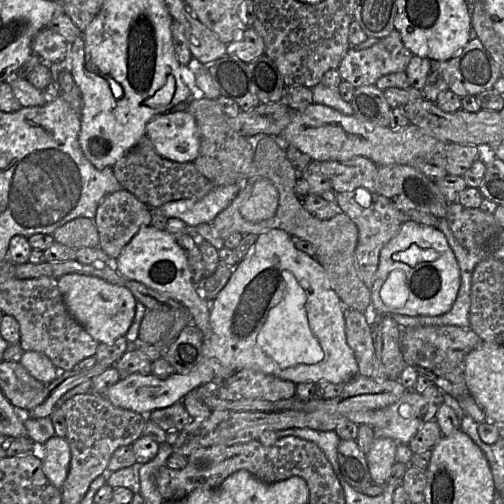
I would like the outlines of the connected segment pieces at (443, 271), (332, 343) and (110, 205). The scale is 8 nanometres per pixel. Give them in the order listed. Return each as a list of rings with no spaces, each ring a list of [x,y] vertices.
[[[404,222],[382,248],[370,288],[371,305],[377,314],[440,316],[453,306],[460,288],[460,268],[454,252],[438,228]]]
[[[272,229],[257,236],[248,255],[234,271],[212,303],[209,313],[211,336],[203,339],[201,363],[188,374],[174,373],[161,379],[151,374],[131,374],[108,388],[104,396],[116,407],[148,415],[156,409],[181,403],[184,396],[211,381],[224,381],[241,369],[270,374],[295,384],[302,382],[347,383],[358,373],[358,362],[347,343],[343,303],[332,289],[328,276],[318,260],[298,250],[291,235]]]
[[[125,189],[107,195],[99,204],[94,223],[99,235],[99,248],[110,258],[118,258],[141,227],[151,224],[150,207]]]

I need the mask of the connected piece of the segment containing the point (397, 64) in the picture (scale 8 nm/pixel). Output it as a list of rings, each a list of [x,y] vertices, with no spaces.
[[[394,30],[367,49],[357,50],[351,47],[337,70],[341,78],[355,88],[375,85],[384,75],[405,72],[412,56],[403,44],[400,33]]]

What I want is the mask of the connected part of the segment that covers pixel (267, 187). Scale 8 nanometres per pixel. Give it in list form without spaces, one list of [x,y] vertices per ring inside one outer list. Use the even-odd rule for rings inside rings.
[[[260,179],[240,208],[242,217],[252,223],[273,217],[279,203],[278,191],[268,179]]]

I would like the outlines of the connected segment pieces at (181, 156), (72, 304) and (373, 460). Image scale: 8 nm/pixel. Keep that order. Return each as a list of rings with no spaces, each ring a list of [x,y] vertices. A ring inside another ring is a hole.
[[[187,110],[164,113],[146,126],[146,135],[157,154],[179,163],[194,162],[199,154],[200,137],[194,116]]]
[[[82,274],[61,276],[58,287],[71,316],[95,341],[112,344],[117,338],[125,337],[134,320],[136,308],[136,299],[129,289]]]
[[[375,437],[366,453],[367,464],[373,482],[385,485],[392,466],[396,462],[397,442],[388,437]]]

